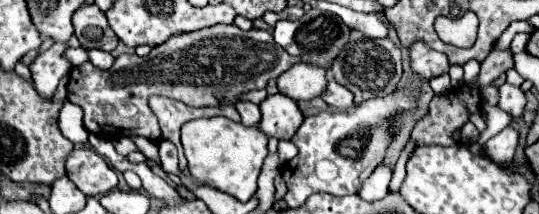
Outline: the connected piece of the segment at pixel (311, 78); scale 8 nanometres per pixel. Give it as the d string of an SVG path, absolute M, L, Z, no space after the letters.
M306 62L294 64L278 78L278 90L292 100L312 100L326 88L326 70Z

